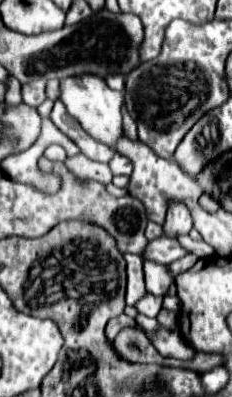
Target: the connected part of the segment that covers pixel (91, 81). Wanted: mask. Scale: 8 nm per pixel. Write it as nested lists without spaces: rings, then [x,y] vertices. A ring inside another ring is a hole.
[[[74,75],[74,77],[66,77],[60,81],[60,97],[58,97],[68,115],[72,115],[84,131],[88,131],[94,139],[106,143],[106,145],[114,145],[116,139],[122,135],[122,105],[124,105],[124,95],[110,89],[106,85],[106,81],[98,75]]]

